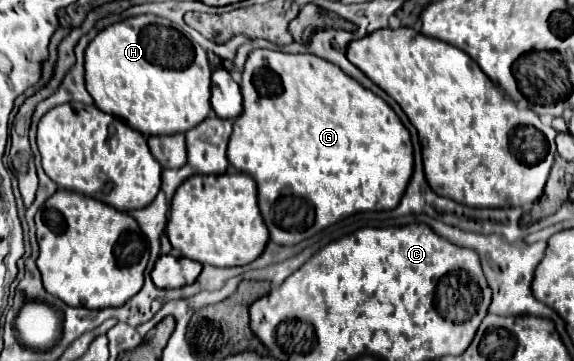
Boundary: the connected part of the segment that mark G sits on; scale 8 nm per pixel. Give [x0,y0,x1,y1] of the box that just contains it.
[228,50,412,244]

